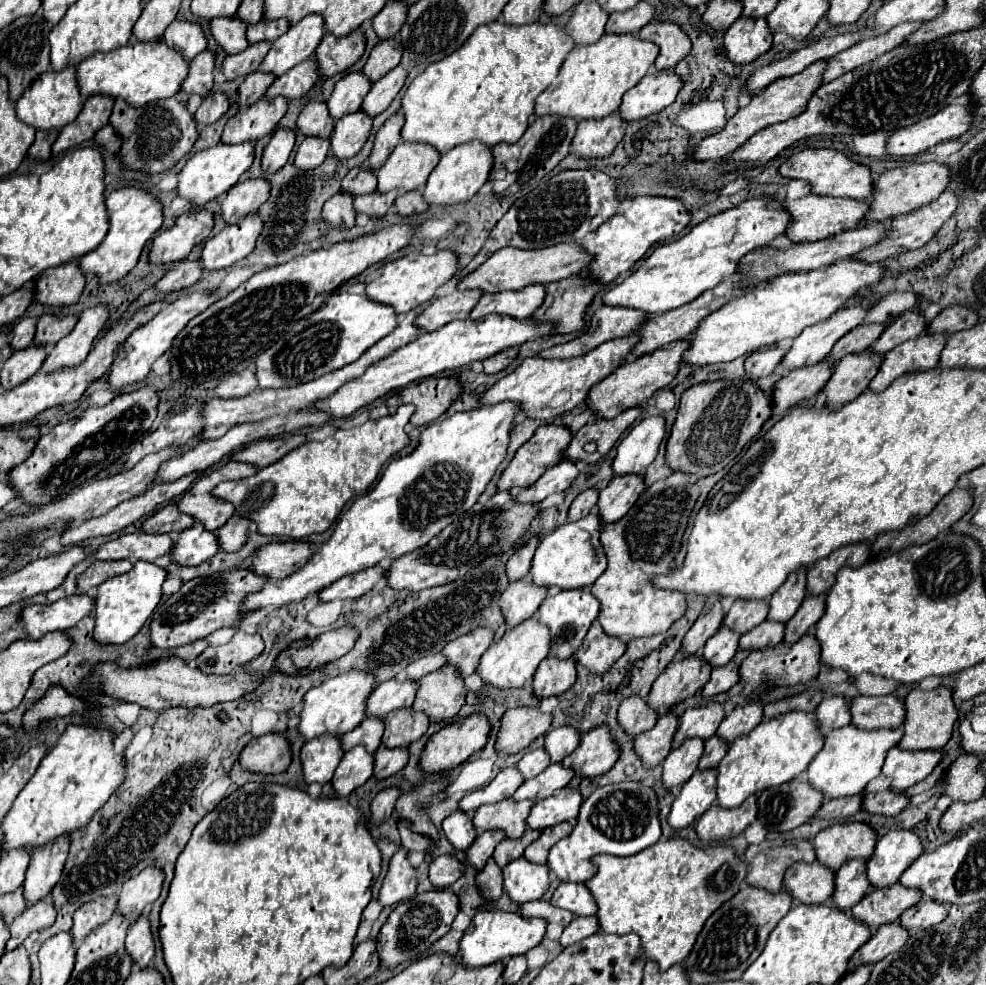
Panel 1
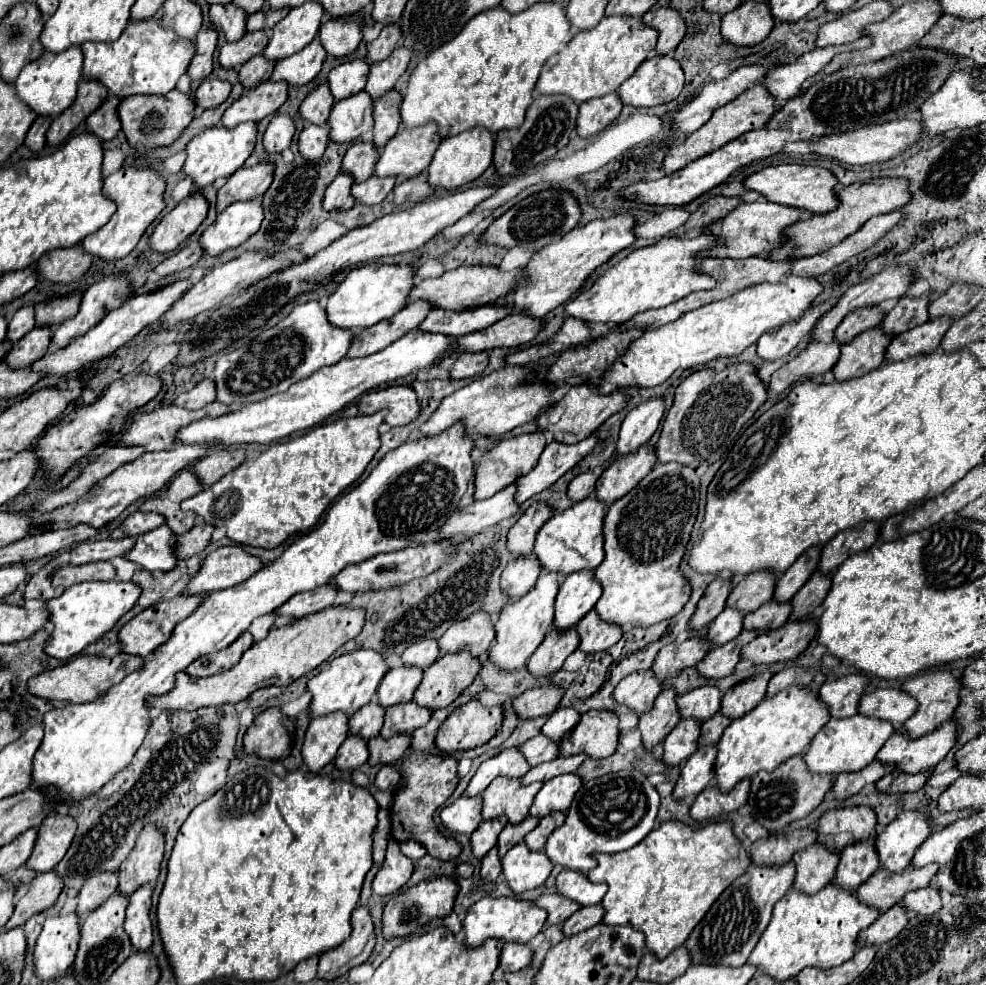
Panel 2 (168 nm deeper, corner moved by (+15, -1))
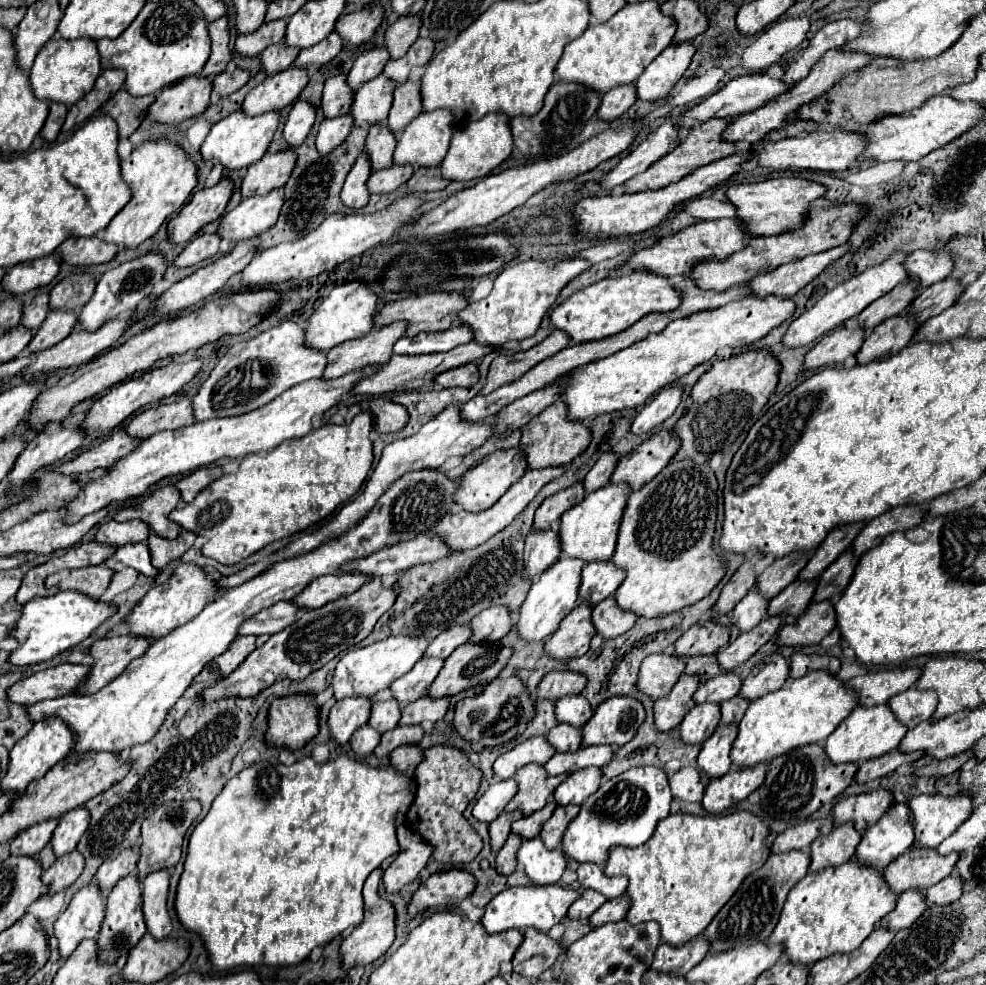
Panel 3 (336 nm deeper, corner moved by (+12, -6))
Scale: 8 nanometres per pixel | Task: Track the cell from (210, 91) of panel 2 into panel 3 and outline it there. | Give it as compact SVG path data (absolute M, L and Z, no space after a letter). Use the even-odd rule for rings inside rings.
M230 68L230 70L220 72L214 78L212 84L214 84L214 90L220 96L228 96L228 94L240 90L248 80L250 80L250 72L248 70L244 70L244 68Z

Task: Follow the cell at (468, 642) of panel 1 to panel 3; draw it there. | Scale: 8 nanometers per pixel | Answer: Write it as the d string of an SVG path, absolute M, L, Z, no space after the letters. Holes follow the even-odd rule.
M492 606L480 612L472 622L472 640L470 642L498 642L512 628L510 610L504 606Z

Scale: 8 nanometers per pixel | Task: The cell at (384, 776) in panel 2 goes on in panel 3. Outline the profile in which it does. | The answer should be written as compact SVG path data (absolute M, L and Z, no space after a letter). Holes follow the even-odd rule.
M404 744L400 748L396 748L390 754L390 762L394 768L398 768L400 772L404 772L406 776L412 776L416 766L424 760L424 750L416 744Z

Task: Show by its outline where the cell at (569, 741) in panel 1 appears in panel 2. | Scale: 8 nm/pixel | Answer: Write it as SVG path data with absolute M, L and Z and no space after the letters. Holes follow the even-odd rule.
M571 707L557 709L557 711L553 711L553 713L547 717L547 723L543 725L541 733L543 733L545 737L549 737L551 741L559 743L565 735L569 735L569 733L573 731L573 727L577 725L579 719L581 719L579 713L577 713L575 709L571 709Z

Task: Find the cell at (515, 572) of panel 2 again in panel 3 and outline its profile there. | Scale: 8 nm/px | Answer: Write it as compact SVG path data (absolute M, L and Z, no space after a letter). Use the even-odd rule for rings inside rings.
M532 530L526 536L526 548L524 548L524 572L528 578L538 576L544 572L552 562L560 558L560 538L558 530Z

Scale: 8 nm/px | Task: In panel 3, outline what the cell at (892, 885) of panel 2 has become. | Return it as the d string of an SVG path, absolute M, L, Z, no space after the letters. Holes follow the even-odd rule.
M912 846L908 852L900 854L894 862L884 868L886 882L898 894L908 888L928 890L932 884L948 878L958 862L958 852L950 852L946 856L938 854L936 848L920 848Z

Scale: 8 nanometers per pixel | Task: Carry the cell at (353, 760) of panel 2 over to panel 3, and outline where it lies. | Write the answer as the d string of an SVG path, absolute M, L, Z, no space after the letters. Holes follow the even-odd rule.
M368 724L360 726L360 728L352 734L352 738L350 738L350 746L352 746L352 750L354 750L354 754L356 754L358 758L374 752L374 748L376 748L378 742L380 742L380 732L376 732L376 730L374 730L372 726L368 726Z

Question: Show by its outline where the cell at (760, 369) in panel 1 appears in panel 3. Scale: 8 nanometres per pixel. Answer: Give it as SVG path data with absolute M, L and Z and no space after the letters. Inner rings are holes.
M898 252L890 258L886 258L884 262L864 270L862 274L856 274L852 276L850 280L846 280L844 284L838 284L834 290L830 290L828 294L824 294L824 298L820 298L810 310L806 310L800 318L796 318L788 332L784 334L784 344L788 348L798 348L798 346L804 346L824 334L828 334L830 330L834 330L836 326L844 324L846 320L858 316L868 304L872 304L876 298L888 294L896 284L900 284L902 280L908 278L908 272L904 268L904 260L906 260L906 254L904 252Z

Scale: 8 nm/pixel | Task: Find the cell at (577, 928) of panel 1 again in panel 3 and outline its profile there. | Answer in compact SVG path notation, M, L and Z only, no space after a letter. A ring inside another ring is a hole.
M622 894L620 898L612 898L612 900L608 900L606 904L602 904L602 906L590 916L592 926L596 928L596 926L604 926L604 924L608 924L608 922L618 922L618 920L626 918L626 912L628 912L628 908L630 908L628 902L630 902L628 896Z

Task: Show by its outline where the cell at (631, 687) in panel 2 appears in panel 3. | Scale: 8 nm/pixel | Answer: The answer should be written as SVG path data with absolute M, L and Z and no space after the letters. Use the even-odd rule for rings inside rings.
M656 652L644 658L640 676L638 676L638 688L652 696L654 700L660 696L666 696L670 688L676 684L680 674L686 668L686 660L676 654Z

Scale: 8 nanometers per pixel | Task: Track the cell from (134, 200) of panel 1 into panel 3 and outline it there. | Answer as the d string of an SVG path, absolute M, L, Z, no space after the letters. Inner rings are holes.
M146 140L134 148L134 152L122 162L122 176L132 188L132 200L112 218L106 230L100 234L106 242L124 244L136 248L158 232L164 220L178 212L194 186L198 184L198 168L190 154L170 140Z

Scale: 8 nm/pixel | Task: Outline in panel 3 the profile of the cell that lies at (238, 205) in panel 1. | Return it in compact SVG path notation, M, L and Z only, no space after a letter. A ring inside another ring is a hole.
M280 150L274 154L266 152L262 156L262 160L258 160L256 164L252 164L248 168L248 172L242 180L242 198L254 196L254 194L268 194L272 188L282 188L288 182L294 166L296 166L296 152L292 152L292 150Z

